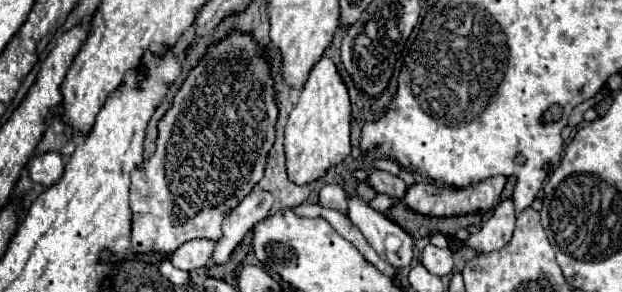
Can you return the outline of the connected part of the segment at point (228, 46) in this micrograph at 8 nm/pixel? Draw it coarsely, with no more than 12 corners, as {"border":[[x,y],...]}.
{"border":[[231,32],[131,174],[133,250],[219,240],[275,142],[273,78]]}

